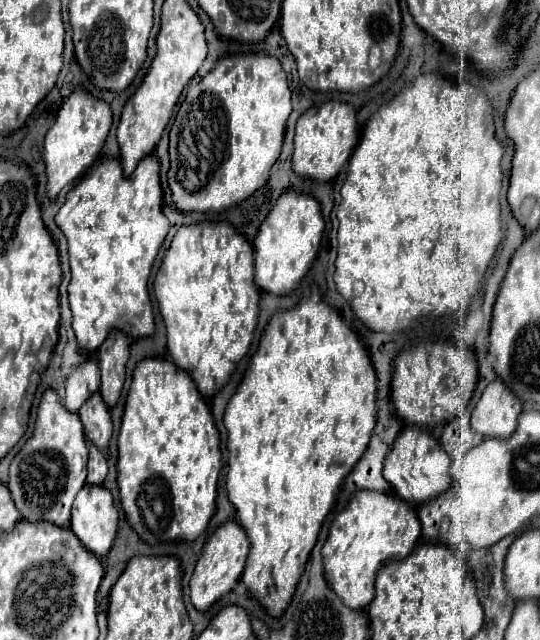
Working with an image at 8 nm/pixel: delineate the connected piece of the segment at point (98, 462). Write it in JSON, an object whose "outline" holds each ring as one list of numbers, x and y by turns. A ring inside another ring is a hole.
{"outline":[[88,441,88,451,90,451,90,457,88,457,88,481,94,483,94,485,102,485,106,473,108,473,108,465,106,465,106,457,104,453]]}

